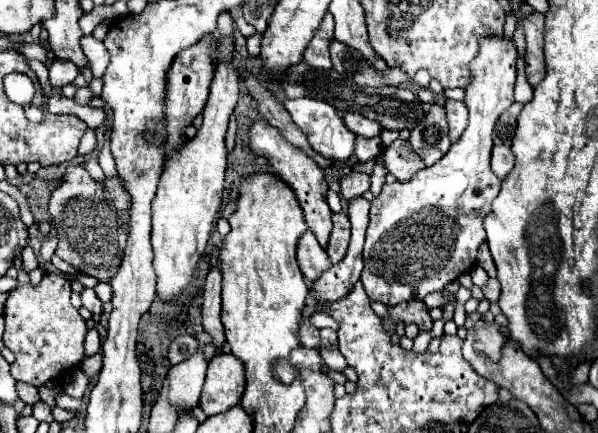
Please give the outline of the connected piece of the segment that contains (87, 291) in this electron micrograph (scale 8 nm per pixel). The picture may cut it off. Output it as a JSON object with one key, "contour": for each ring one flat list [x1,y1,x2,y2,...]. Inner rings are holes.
{"contour":[[84,287,80,295,82,295,82,305,84,305,86,309,90,309,92,313,100,313,100,311,102,311,102,303,100,303,100,299,96,297,94,289]]}

